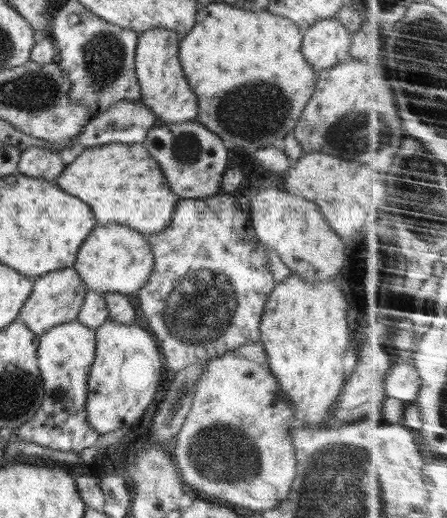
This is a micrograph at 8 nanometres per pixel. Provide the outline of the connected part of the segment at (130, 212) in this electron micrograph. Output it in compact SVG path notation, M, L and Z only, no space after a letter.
M142 143L110 145L92 147L84 150L72 163L65 165L62 172L54 179L55 183L68 194L85 202L92 211L97 225L116 223L129 226L136 232L145 235L160 232L170 224L175 204L179 196L173 194L167 186L167 180L158 166L155 158L142 146Z

